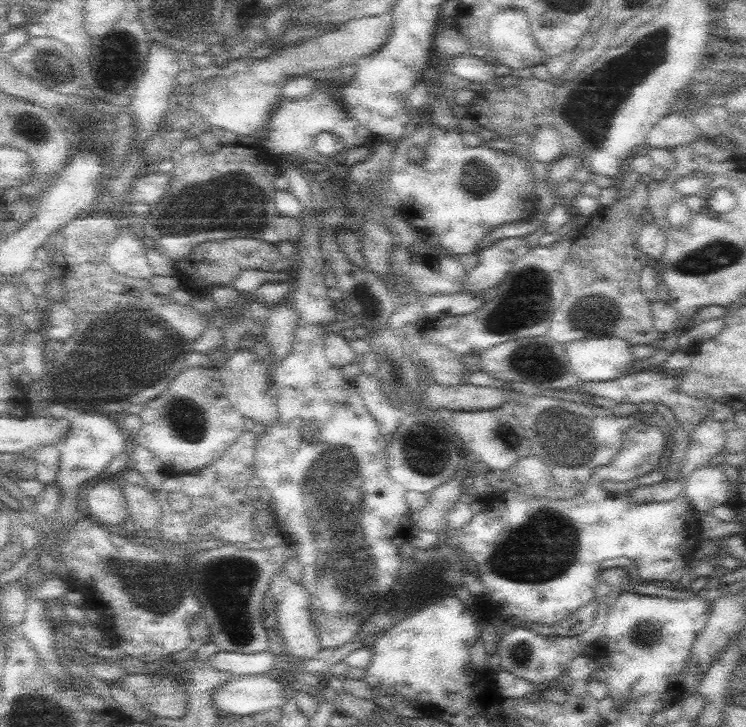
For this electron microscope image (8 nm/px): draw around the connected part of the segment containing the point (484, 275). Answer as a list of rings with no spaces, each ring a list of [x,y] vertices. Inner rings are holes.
[[[525,238],[499,240],[485,250],[479,250],[477,264],[465,272],[459,294],[485,294],[495,288],[505,278],[513,262],[527,254],[527,250],[531,248]]]

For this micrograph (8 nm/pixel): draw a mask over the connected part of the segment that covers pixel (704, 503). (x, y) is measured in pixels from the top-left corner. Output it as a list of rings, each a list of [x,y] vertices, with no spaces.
[[[705,466],[697,468],[689,474],[683,486],[683,494],[689,500],[689,506],[699,512],[711,512],[713,508],[725,504],[729,500],[729,480],[725,478],[723,470]]]

